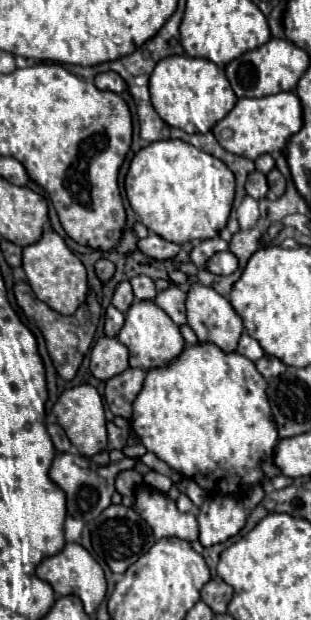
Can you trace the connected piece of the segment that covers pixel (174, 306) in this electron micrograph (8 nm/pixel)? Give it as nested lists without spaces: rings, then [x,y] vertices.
[[[171,284],[167,290],[163,290],[155,296],[155,304],[161,306],[171,316],[171,320],[181,326],[187,322],[185,320],[185,298],[187,298],[187,294],[179,286]]]

